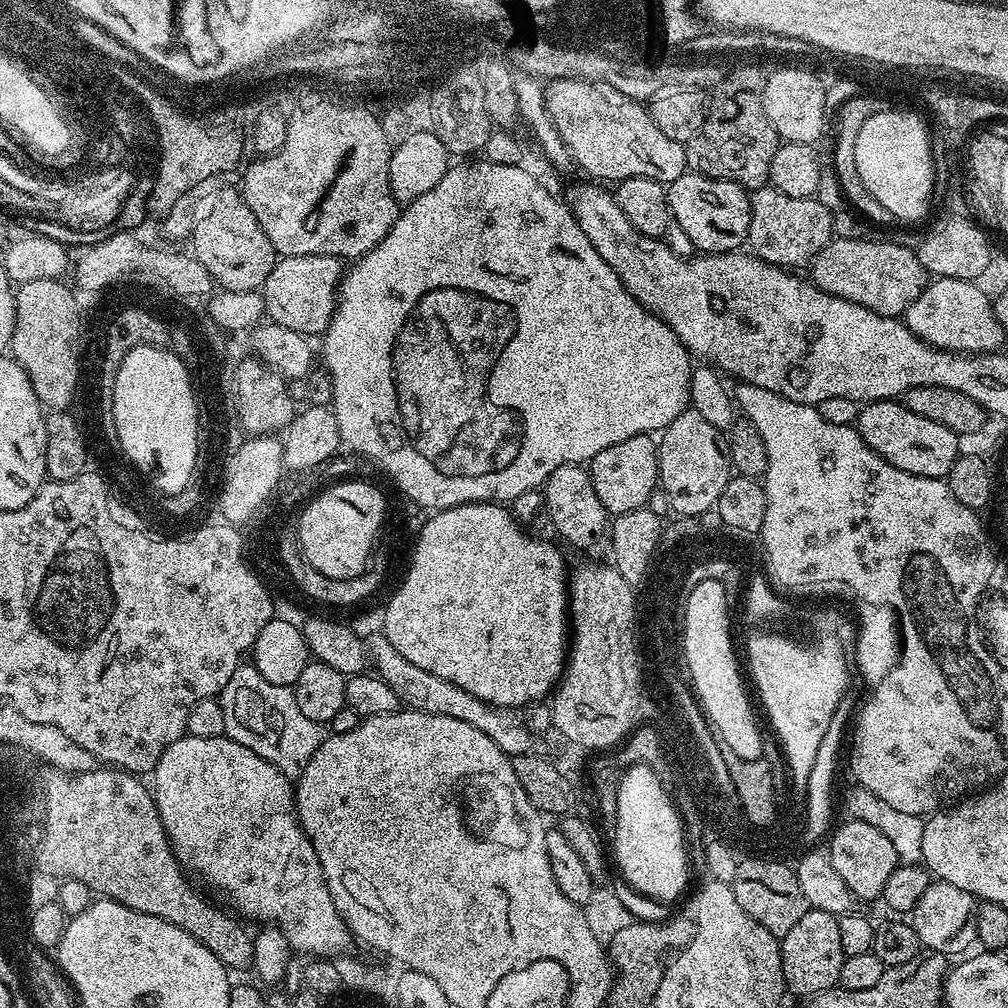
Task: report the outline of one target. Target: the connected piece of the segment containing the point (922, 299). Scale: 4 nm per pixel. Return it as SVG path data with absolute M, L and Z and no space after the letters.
M941 276L925 283L922 294L910 302L902 319L918 338L947 352L995 352L1005 347L1006 329L996 317L993 301L968 280Z

